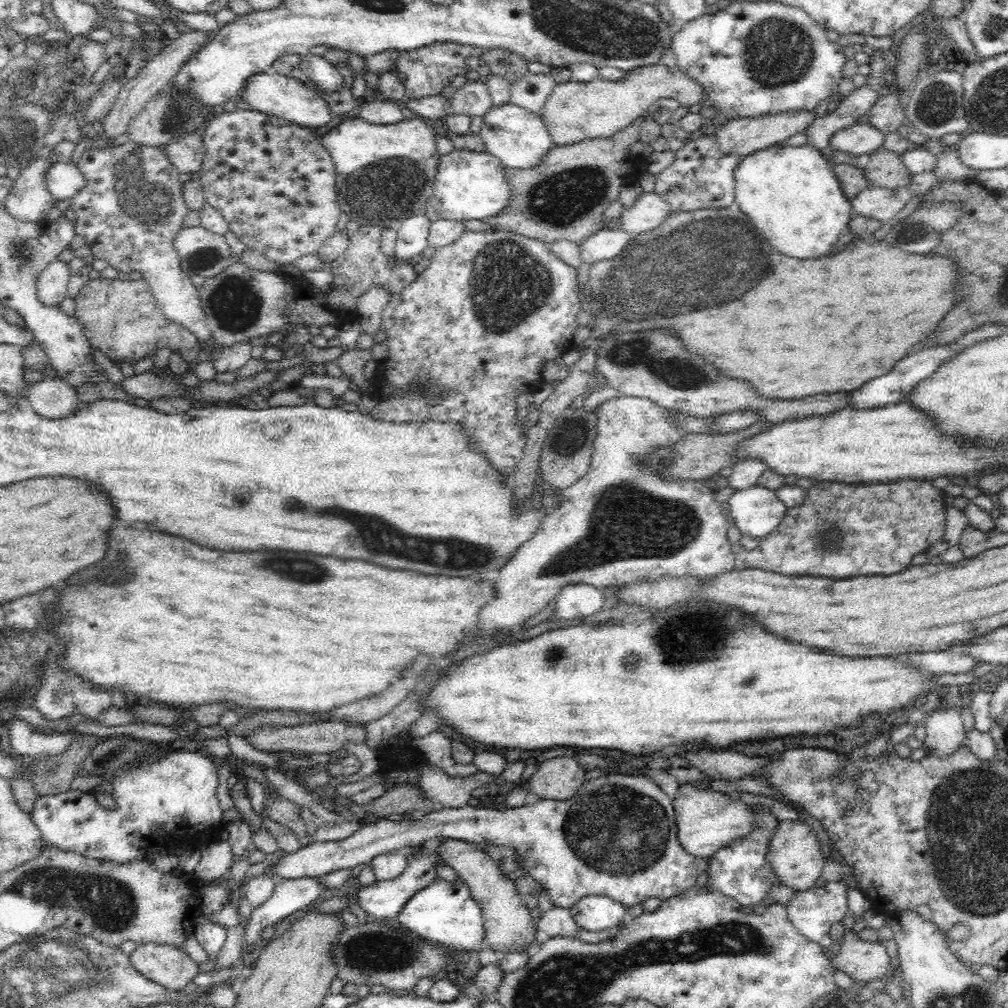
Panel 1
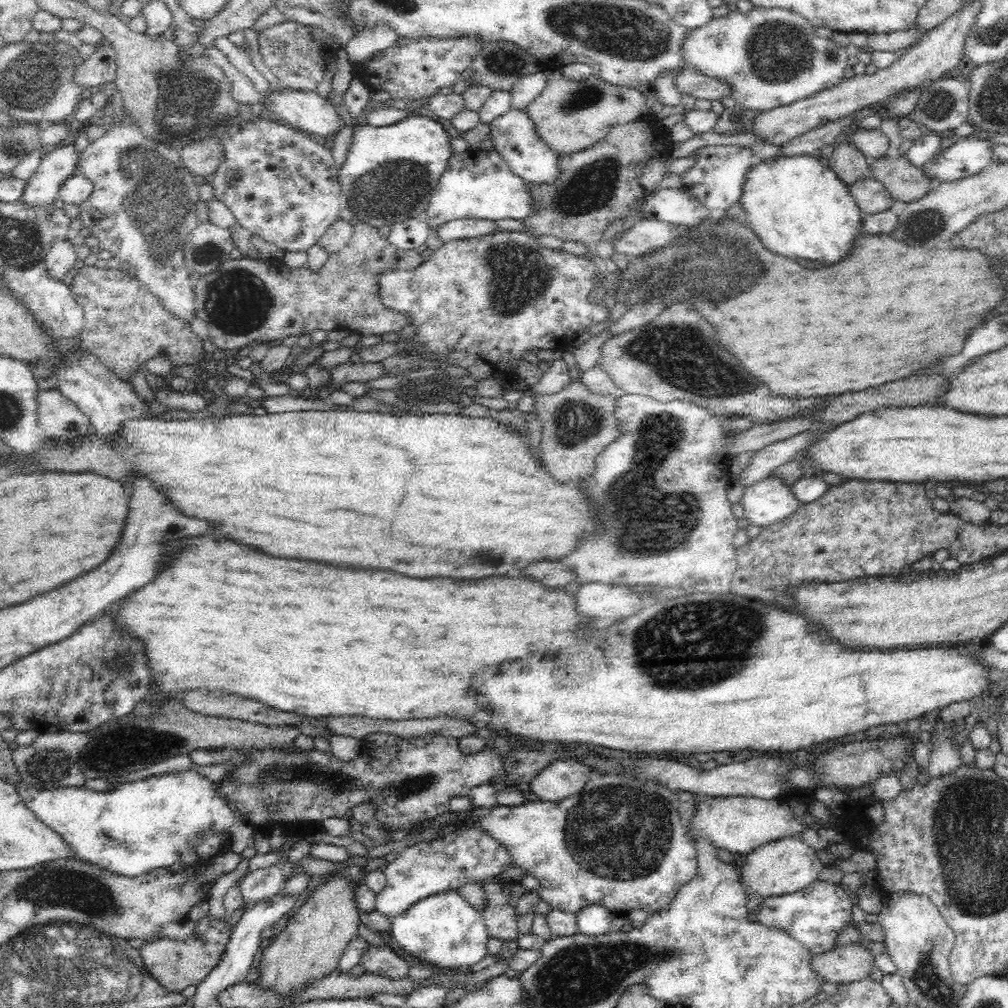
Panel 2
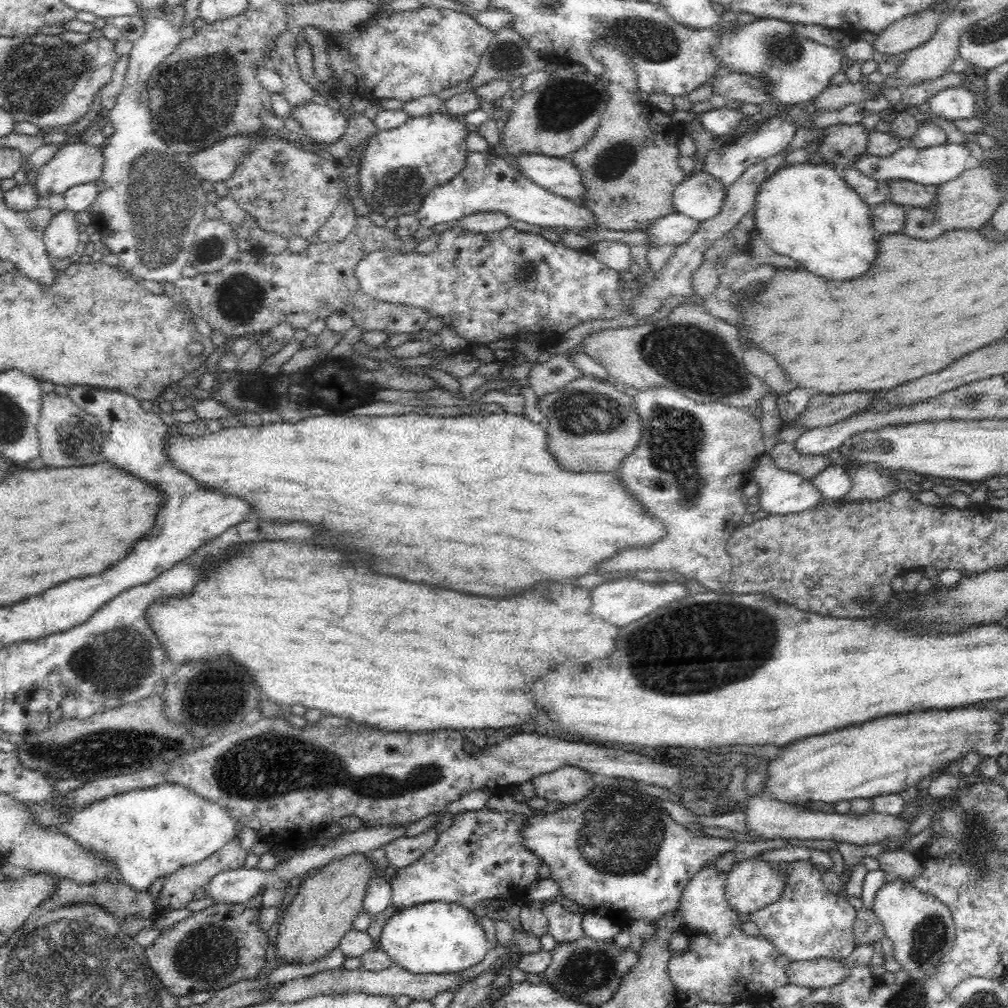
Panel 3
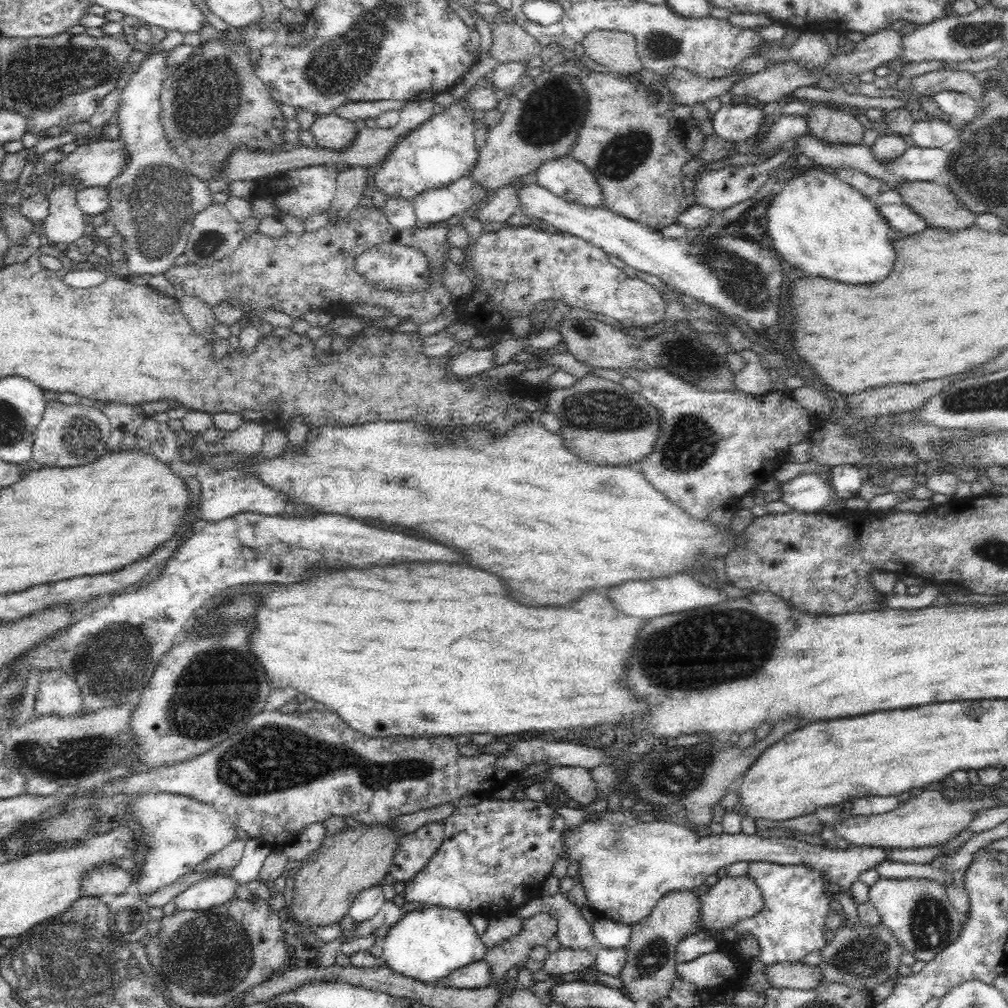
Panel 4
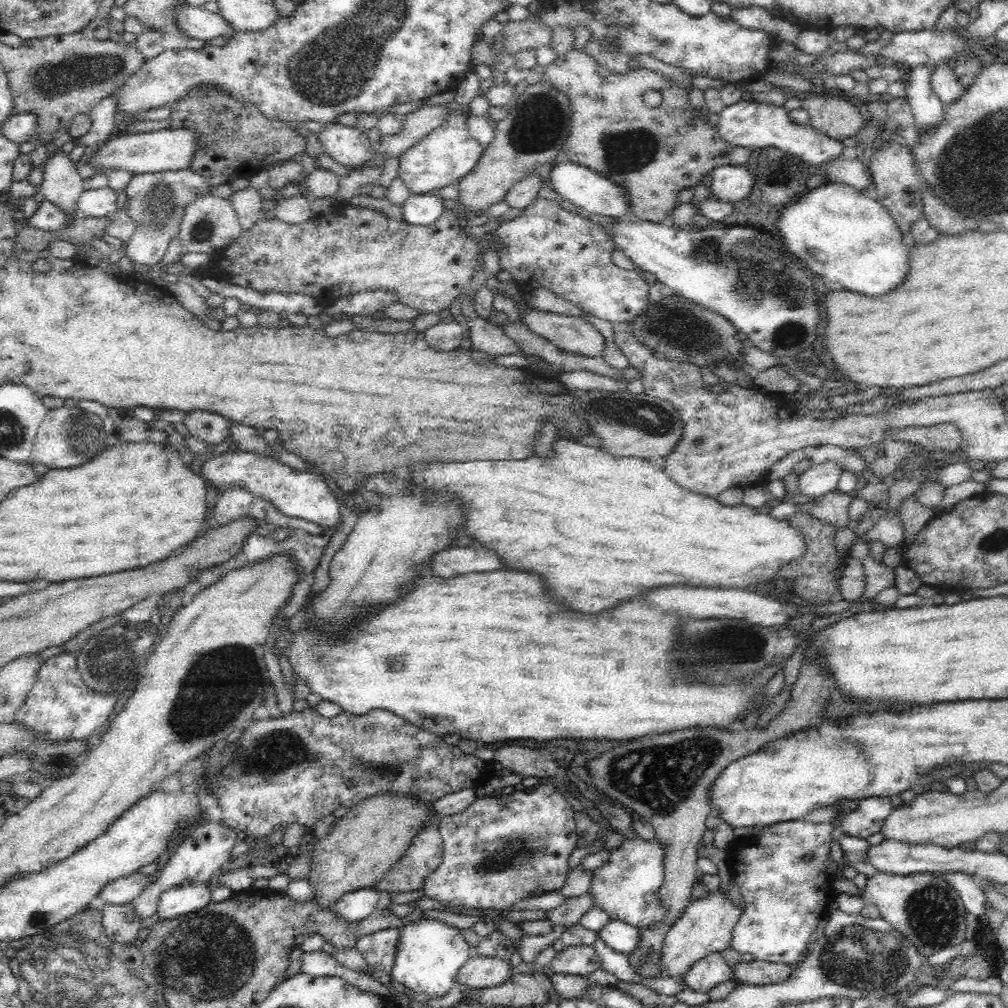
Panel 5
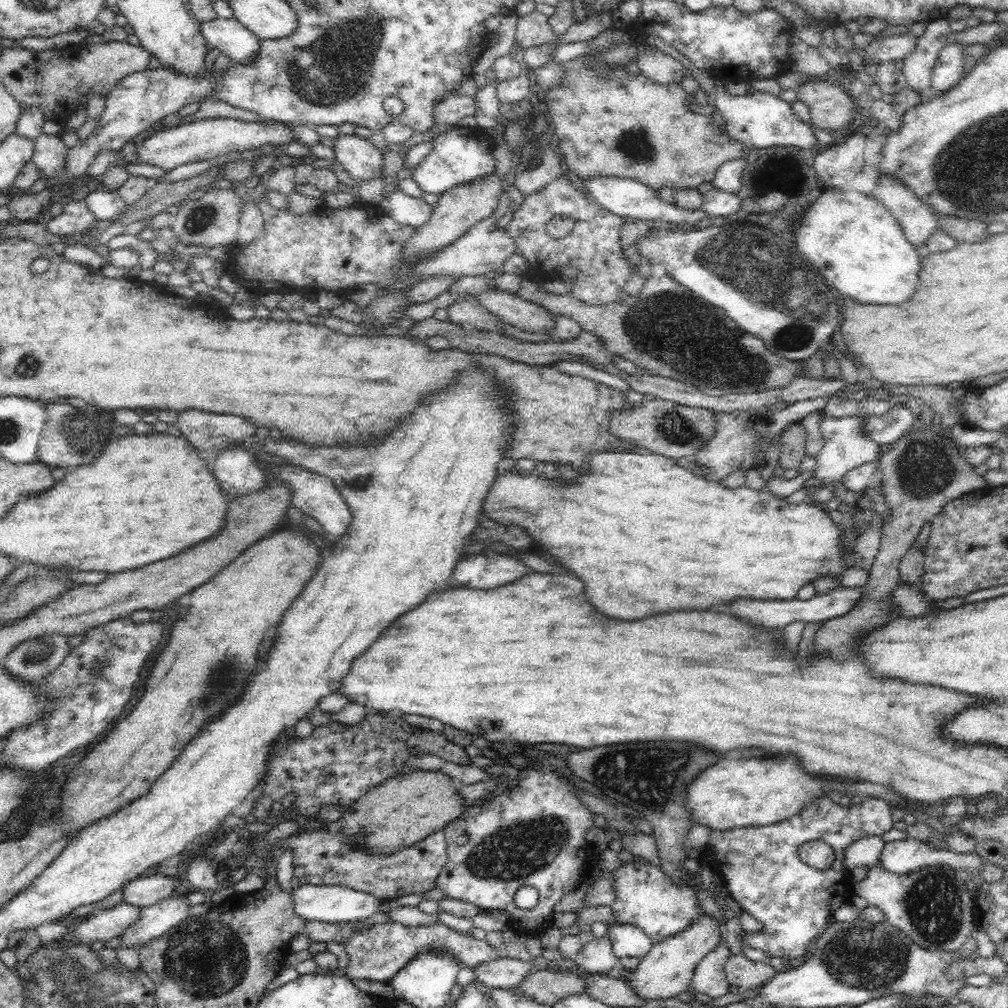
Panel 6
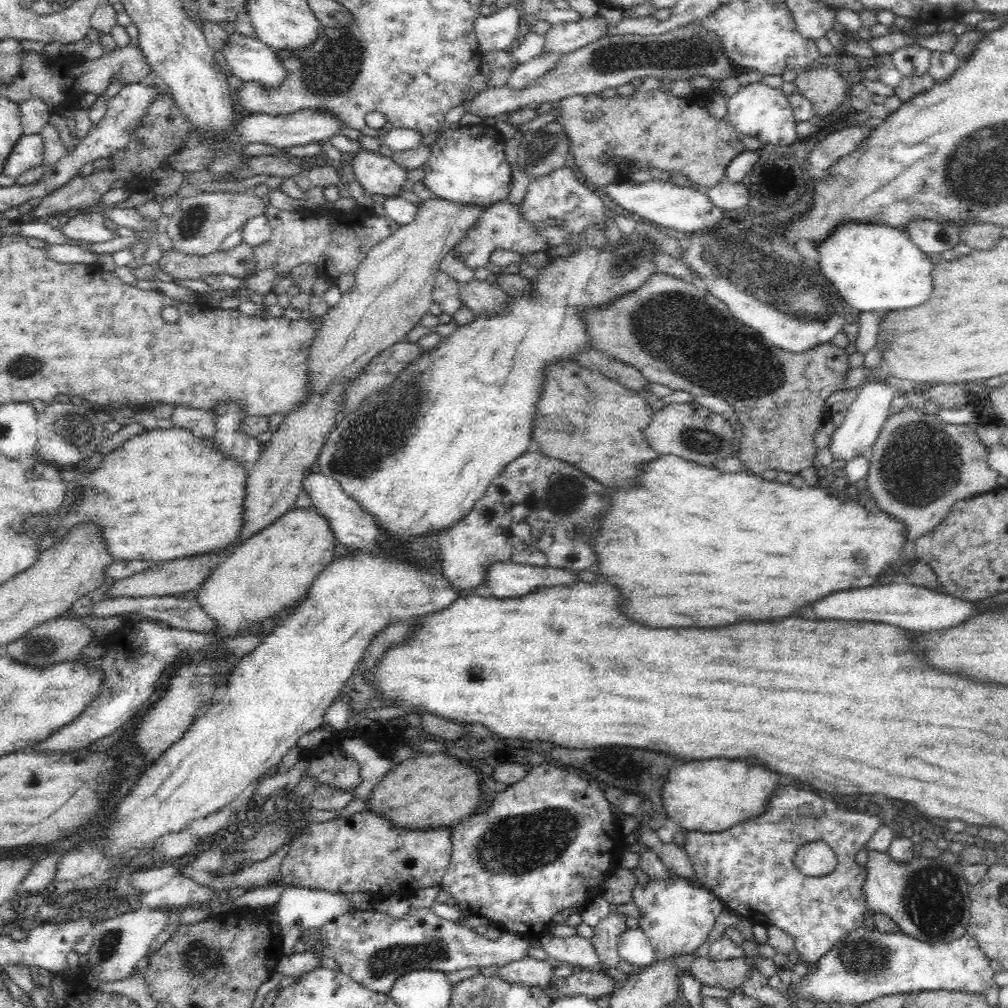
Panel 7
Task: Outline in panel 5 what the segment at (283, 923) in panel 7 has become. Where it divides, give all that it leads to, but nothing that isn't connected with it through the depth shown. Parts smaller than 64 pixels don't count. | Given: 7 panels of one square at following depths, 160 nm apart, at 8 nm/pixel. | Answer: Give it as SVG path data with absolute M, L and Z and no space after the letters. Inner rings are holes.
M362 888L346 896L334 906L333 912L342 915L348 923L358 923L373 914L380 904L380 896L374 888Z

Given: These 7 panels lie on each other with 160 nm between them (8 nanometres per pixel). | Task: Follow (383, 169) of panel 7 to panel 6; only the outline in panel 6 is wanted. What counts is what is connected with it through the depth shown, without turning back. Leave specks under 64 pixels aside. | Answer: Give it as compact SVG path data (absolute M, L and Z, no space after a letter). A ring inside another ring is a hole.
M338 134L328 140L334 158L353 178L370 180L377 178L382 166L383 151L373 145L368 138L354 134Z

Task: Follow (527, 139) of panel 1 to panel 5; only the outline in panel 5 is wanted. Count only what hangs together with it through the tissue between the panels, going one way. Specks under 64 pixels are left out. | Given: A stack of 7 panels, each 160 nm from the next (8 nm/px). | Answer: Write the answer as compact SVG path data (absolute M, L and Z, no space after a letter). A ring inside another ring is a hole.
M559 159L554 165L545 170L545 178L548 179L548 186L554 189L559 196L580 207L590 214L601 214L602 216L618 218L623 216L631 208L628 198L624 196L624 189L612 183L604 175L590 170L586 166L578 166L574 162Z

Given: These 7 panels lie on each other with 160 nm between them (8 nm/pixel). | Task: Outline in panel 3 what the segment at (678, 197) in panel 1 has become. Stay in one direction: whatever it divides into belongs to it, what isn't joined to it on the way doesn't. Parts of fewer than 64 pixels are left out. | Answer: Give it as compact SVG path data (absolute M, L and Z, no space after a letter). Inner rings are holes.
M783 115L770 118L766 125L758 128L757 132L748 132L744 138L738 138L734 144L728 144L716 150L712 149L702 164L701 172L712 175L714 180L724 187L722 191L726 194L728 187L734 184L734 181L740 178L740 175L750 168L750 165L766 160L769 156L784 150L792 142L796 129L796 125L790 122L790 119L785 119Z

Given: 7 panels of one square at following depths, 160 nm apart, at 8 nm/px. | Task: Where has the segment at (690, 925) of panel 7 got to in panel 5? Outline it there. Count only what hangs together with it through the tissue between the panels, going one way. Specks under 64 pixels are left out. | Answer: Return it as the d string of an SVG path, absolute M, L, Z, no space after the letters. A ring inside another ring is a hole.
M637 835L625 838L613 849L607 849L606 862L592 871L589 896L592 896L596 908L604 910L611 920L620 920L638 930L653 926L663 918L663 909L659 900L662 887L664 859L667 846L653 836L652 840L642 839Z

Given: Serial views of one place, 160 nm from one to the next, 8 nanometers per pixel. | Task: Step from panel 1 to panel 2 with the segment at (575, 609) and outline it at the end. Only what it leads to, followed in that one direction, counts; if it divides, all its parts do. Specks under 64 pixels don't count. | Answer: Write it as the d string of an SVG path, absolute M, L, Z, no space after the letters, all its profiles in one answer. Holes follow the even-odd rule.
M588 583L578 586L574 595L576 611L582 617L600 619L601 623L617 622L630 614L637 613L645 604L640 601L639 592L634 593L630 587L622 585L607 585L602 583Z

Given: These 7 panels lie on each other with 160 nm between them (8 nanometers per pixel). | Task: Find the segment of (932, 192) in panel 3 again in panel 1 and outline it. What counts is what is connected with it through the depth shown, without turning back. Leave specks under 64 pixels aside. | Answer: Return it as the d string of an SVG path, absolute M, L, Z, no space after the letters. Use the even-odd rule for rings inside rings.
M881 147L869 154L867 178L884 188L894 190L894 188L908 186L911 175L908 174L900 154Z

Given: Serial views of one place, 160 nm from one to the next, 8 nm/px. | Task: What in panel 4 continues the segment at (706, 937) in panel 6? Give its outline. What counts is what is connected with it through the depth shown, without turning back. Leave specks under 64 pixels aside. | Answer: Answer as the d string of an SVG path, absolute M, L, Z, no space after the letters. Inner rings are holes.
M726 876L720 878L719 882L712 886L708 894L699 898L702 910L702 928L709 936L713 937L714 932L726 930L738 925L742 920L751 918L760 913L764 908L764 895L760 887L756 886L753 879L748 876Z

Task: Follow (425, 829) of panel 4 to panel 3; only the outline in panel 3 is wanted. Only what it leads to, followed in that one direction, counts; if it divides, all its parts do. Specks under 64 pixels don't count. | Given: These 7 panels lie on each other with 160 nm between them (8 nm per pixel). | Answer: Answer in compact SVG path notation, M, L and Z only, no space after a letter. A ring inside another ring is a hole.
M442 812L437 819L437 824L425 833L415 837L400 837L384 846L389 864L400 868L408 866L424 854L424 850L430 850L430 846L443 830L446 830L454 820L455 815L451 812Z

